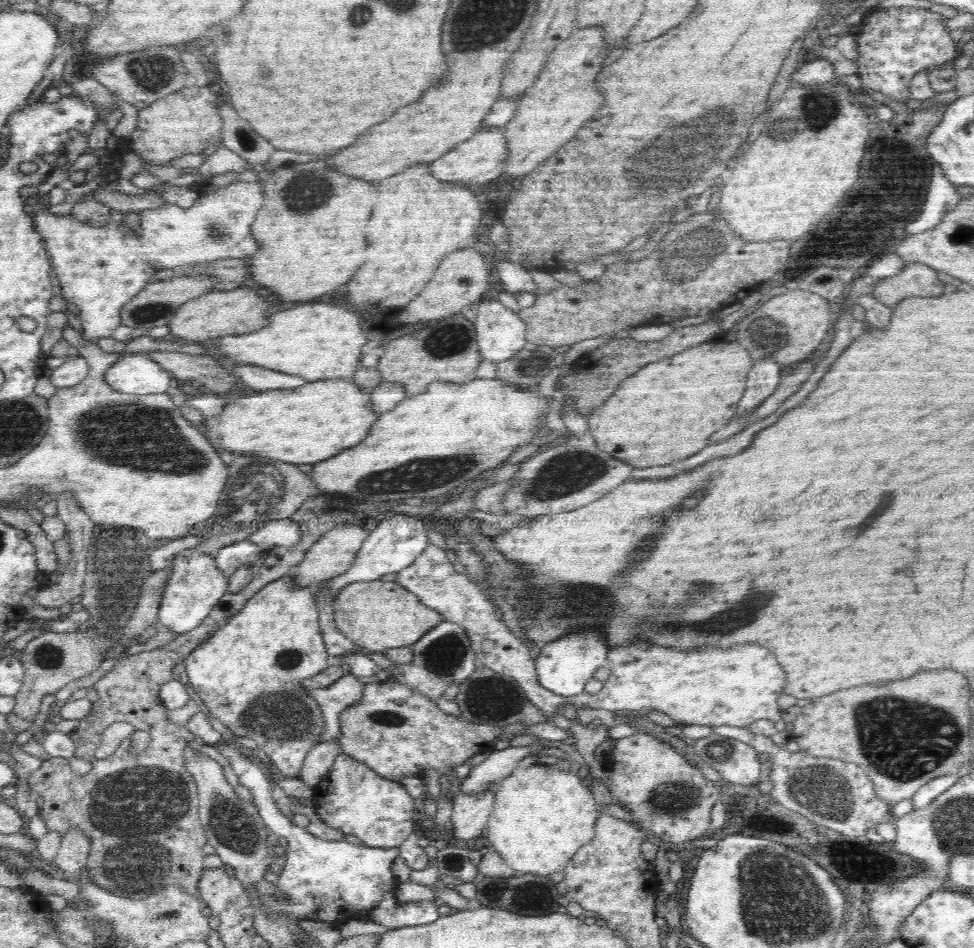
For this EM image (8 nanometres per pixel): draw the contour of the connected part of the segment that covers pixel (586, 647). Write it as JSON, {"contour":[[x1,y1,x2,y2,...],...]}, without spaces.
{"contour":[[576,632,576,634,562,635,552,642,542,645,541,652,535,660,538,683,550,692,573,698,585,692,588,680,592,674,607,664,606,636,602,632]]}

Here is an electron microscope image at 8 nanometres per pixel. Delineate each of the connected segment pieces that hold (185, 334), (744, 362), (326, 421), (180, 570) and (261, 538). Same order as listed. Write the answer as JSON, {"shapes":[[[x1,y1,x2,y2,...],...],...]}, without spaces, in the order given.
{"shapes":[[[254,290,214,291,189,300,182,304,172,315,168,324,170,338,176,340,207,343,208,340,222,335,236,336,248,334,268,326,270,322,270,302,258,296]],[[717,337,675,354,672,358,647,364,639,370,640,374,624,379,624,384,620,384,605,404,591,413,587,419,588,433,594,437,600,450,636,469,668,466,678,460,684,460,704,450,710,436,724,428,730,418,734,417,736,404,745,392,747,374,754,361,742,342,733,337]],[[347,379,307,382,296,389,259,391,226,403,217,417,204,417,201,430,211,442,211,446,233,455,274,458,293,466,312,464,336,456,340,450,350,448,366,438,370,427,381,414,372,410,371,398,368,393,360,390,360,386]],[[195,548,180,551,172,560,172,574,168,576,164,596,158,606,157,619,170,630,178,633,191,631,193,628,200,628,207,616,219,603,220,598,227,592,228,576,224,576,215,563,215,553,198,552]],[[286,517,280,520,268,521,268,524,261,525,246,539,270,550,292,546,299,541,300,537,302,537,302,534,300,533,299,524]]]}

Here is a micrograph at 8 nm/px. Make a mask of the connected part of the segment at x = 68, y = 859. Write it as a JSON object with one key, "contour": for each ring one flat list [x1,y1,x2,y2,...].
{"contour":[[70,829,62,837,60,848,52,862,62,870,64,881,80,883,80,874,87,870,90,849,90,839,80,829]]}

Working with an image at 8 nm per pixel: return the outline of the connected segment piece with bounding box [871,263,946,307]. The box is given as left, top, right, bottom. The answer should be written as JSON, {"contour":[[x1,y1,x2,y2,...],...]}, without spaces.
{"contour":[[910,264,894,276,881,279,871,296,884,306,893,307,909,297,932,298,944,294,938,272,924,264]]}

